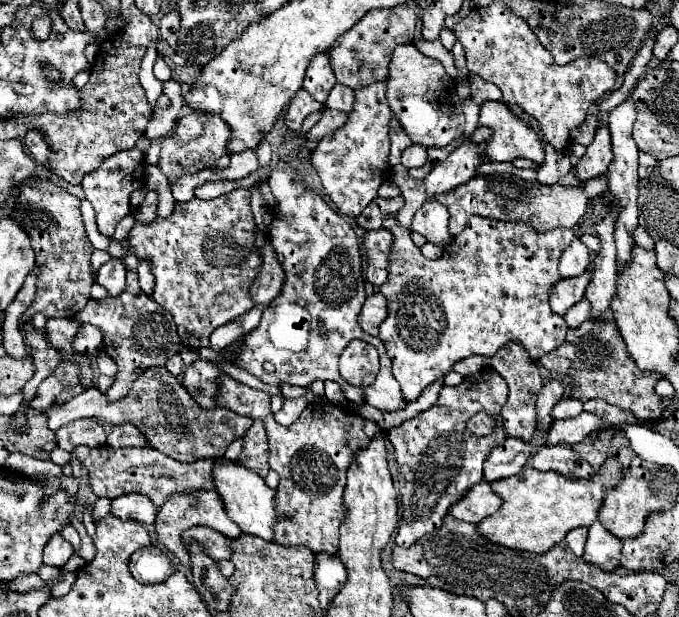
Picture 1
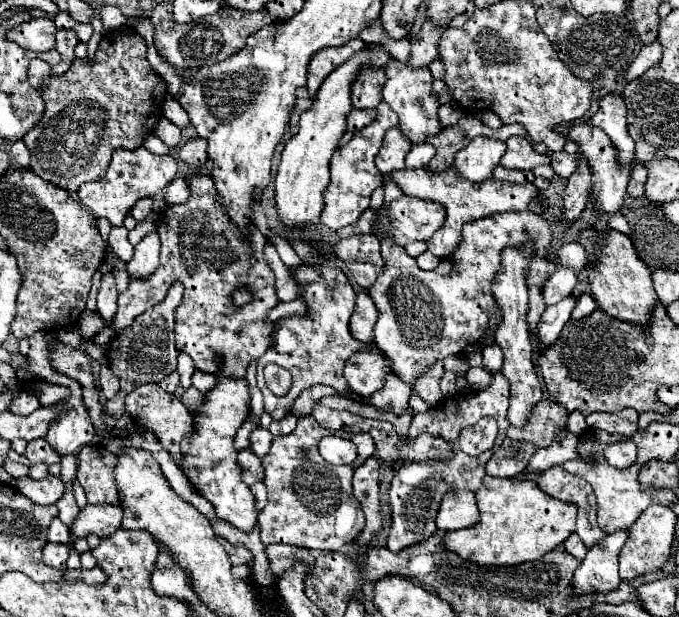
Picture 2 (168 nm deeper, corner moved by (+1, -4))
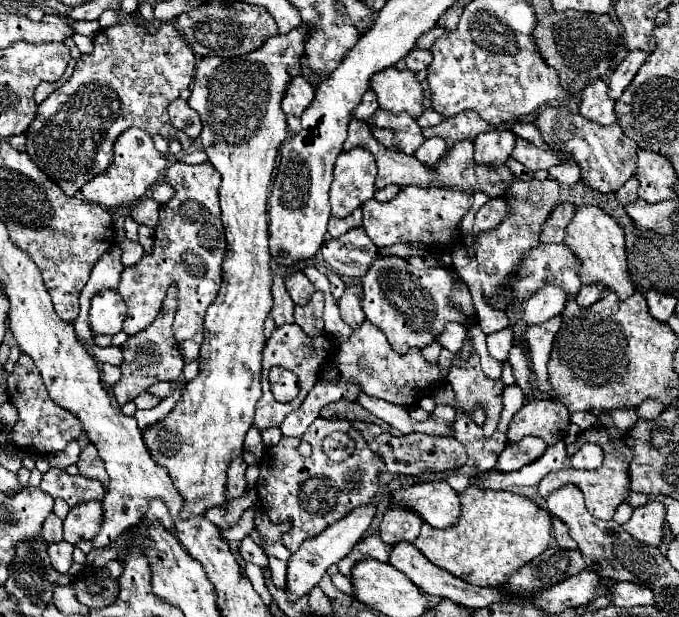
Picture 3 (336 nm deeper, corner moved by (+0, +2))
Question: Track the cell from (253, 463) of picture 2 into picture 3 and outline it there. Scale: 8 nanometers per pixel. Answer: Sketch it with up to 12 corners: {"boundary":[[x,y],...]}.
{"boundary":[[235,458],[227,468],[227,500],[243,496],[245,460]]}

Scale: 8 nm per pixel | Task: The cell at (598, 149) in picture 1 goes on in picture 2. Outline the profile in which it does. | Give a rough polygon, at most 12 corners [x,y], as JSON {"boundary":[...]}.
{"boundary":[[586,158],[564,190],[564,220],[574,222],[592,192]]}

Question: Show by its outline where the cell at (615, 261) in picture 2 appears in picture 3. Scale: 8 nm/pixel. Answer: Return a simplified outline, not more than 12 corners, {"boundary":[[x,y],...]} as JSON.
{"boundary":[[577,206],[563,244],[583,284],[621,300],[635,292],[621,226],[599,206]]}

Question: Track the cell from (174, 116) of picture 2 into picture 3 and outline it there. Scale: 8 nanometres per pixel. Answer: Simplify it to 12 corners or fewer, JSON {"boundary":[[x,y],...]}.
{"boundary":[[181,98],[169,104],[169,118],[177,130],[197,138],[199,114]]}

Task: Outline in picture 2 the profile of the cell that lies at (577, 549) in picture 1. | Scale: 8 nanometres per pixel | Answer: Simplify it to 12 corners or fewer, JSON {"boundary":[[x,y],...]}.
{"boundary":[[578,534],[564,540],[564,550],[576,560],[586,556],[586,546]]}

